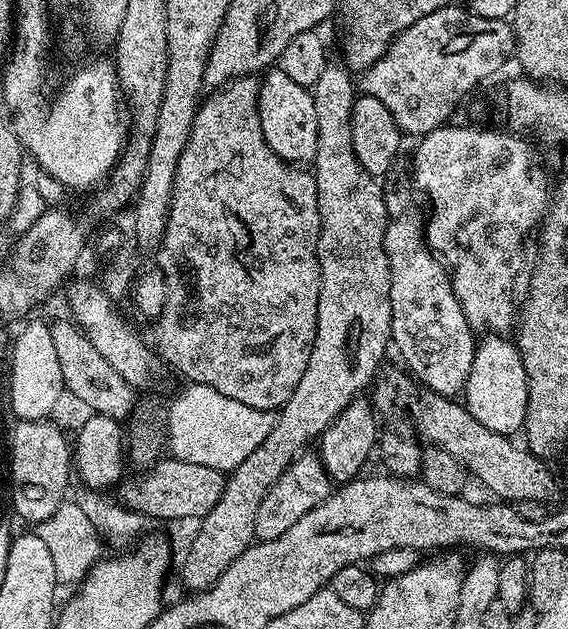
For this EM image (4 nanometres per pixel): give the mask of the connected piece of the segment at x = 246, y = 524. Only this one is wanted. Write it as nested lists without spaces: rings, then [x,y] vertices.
[[[330,61],[328,66],[323,68],[323,76],[319,76],[319,80],[311,87],[311,93],[315,100],[315,120],[319,120],[319,136],[317,137],[317,157],[315,159],[315,177],[317,179],[317,203],[319,204],[319,220],[321,221],[321,231],[317,237],[317,259],[319,260],[319,268],[321,269],[321,287],[319,288],[319,312],[317,313],[317,331],[315,332],[315,340],[311,348],[311,356],[307,360],[307,372],[303,372],[303,380],[299,380],[299,388],[295,388],[295,392],[281,407],[276,415],[276,422],[267,438],[241,464],[233,470],[228,471],[225,479],[225,487],[223,488],[223,496],[219,496],[219,504],[215,504],[215,508],[211,508],[211,512],[207,512],[205,518],[200,519],[197,530],[197,535],[193,538],[193,543],[189,546],[189,551],[185,554],[185,563],[181,566],[181,582],[186,586],[186,591],[196,592],[198,590],[206,590],[223,576],[223,572],[227,572],[227,568],[231,568],[231,564],[239,556],[243,556],[243,552],[248,546],[252,546],[257,533],[255,532],[255,516],[259,516],[259,504],[263,504],[263,500],[267,496],[267,492],[275,484],[275,480],[279,480],[279,476],[283,476],[283,472],[296,458],[306,453],[308,442],[316,443],[320,439],[321,434],[335,420],[335,416],[339,416],[339,412],[343,412],[343,408],[347,408],[347,404],[351,404],[351,400],[358,397],[362,393],[361,390],[370,385],[374,381],[375,375],[378,373],[381,361],[385,358],[385,349],[390,349],[393,333],[391,332],[391,272],[389,271],[389,257],[385,251],[385,229],[389,223],[389,203],[387,194],[381,191],[382,183],[373,175],[368,174],[363,168],[363,164],[359,164],[359,156],[355,156],[355,144],[351,144],[351,112],[353,111],[353,100],[355,97],[355,78],[348,66],[340,61]]]

